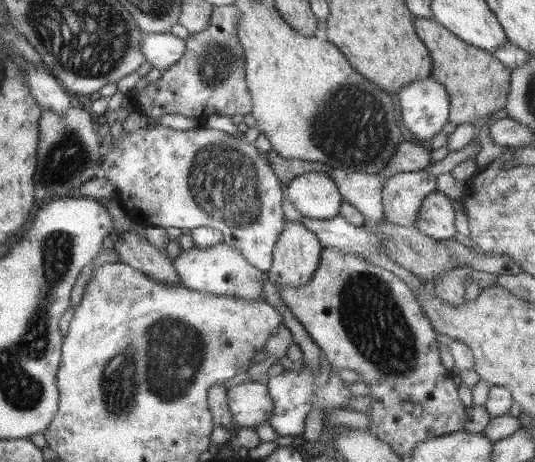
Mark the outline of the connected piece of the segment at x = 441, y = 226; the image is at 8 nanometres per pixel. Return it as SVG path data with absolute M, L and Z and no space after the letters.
M435 190L420 202L415 220L415 227L420 233L438 241L458 237L453 222L452 200L445 194Z

